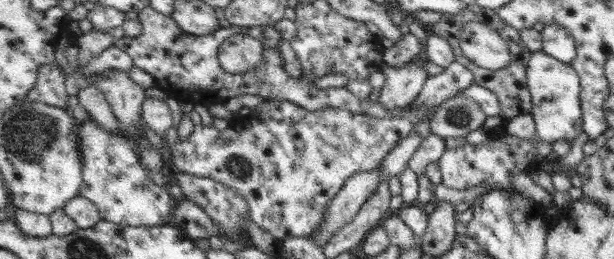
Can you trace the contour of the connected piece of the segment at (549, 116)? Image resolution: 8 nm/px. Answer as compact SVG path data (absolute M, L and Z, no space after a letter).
M544 51L533 52L526 65L528 89L533 104L532 116L538 141L554 145L558 140L572 144L583 132L580 101L580 81L576 71L569 65Z

